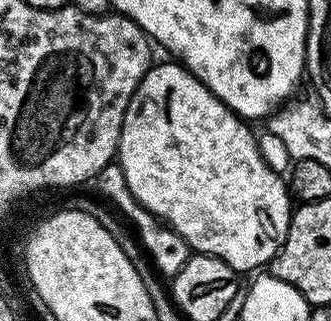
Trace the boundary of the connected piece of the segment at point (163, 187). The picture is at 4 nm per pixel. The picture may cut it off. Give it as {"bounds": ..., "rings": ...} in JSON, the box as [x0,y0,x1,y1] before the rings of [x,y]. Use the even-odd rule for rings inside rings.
{"bounds":[118,62,294,274],"rings":[[[160,62],[153,63],[152,67],[149,68],[148,72],[142,78],[142,82],[138,86],[138,90],[134,90],[134,94],[130,98],[130,106],[126,106],[126,114],[124,115],[124,121],[122,122],[122,130],[120,131],[120,146],[118,149],[118,163],[122,166],[122,174],[126,174],[126,186],[130,186],[130,194],[134,194],[134,198],[137,200],[139,204],[141,204],[147,212],[153,212],[156,217],[160,220],[163,220],[168,227],[175,230],[178,235],[183,238],[183,240],[188,244],[189,249],[193,253],[203,254],[205,256],[216,256],[220,260],[224,260],[234,271],[238,274],[245,274],[244,272],[248,272],[251,268],[260,268],[263,266],[271,265],[273,258],[276,256],[276,251],[284,245],[284,239],[286,238],[286,234],[288,233],[288,227],[290,226],[290,222],[292,221],[292,213],[294,211],[294,200],[290,195],[289,185],[286,183],[285,177],[284,180],[279,176],[278,173],[275,172],[274,169],[271,168],[270,165],[264,161],[264,156],[260,153],[260,148],[256,145],[256,136],[251,132],[249,125],[245,123],[241,117],[237,116],[235,112],[231,112],[228,107],[219,100],[219,98],[214,95],[211,90],[205,84],[196,77],[193,72],[188,71],[187,68],[184,67],[183,64],[179,62],[171,62],[172,64],[160,64]]]}

